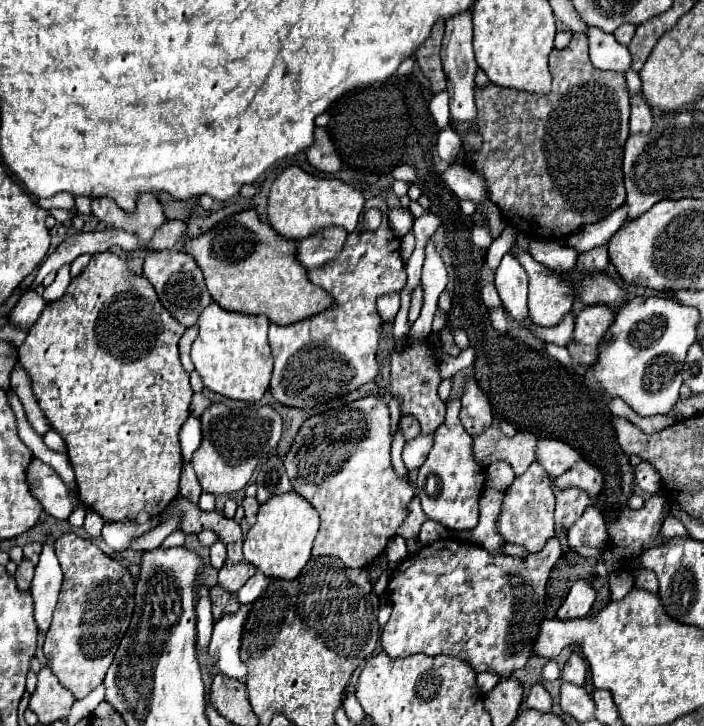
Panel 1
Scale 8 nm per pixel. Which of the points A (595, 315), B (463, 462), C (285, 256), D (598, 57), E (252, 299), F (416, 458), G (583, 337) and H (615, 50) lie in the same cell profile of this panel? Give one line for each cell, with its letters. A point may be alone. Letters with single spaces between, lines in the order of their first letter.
A G
B
C E
D H
F

